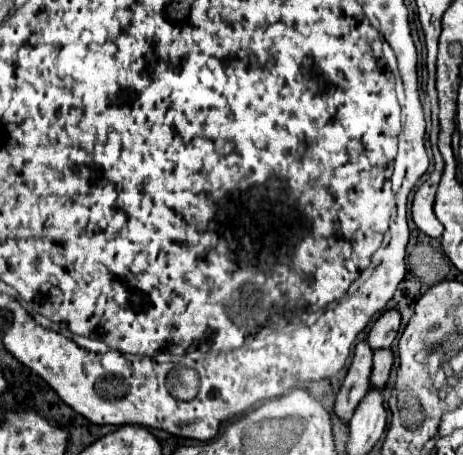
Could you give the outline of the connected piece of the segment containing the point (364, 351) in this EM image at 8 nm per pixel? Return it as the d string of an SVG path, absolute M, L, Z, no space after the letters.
M364 338L362 342L356 344L352 364L348 368L348 374L346 374L344 382L342 382L342 388L340 388L340 394L336 396L336 406L334 406L336 414L346 422L352 418L354 408L358 406L362 396L370 388L372 356L374 356L374 350L370 348L368 338Z

